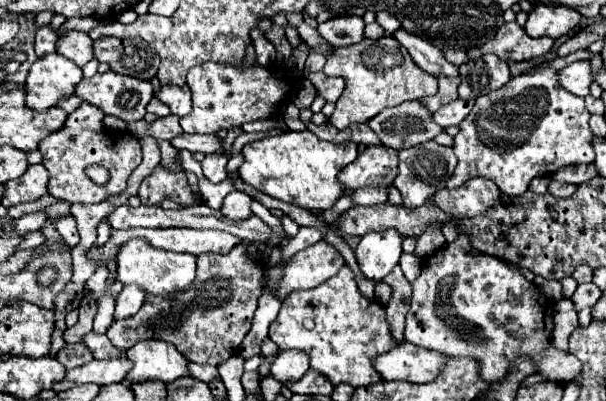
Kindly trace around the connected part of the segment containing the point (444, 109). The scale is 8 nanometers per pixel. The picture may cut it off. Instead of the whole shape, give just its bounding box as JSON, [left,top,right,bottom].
[433,100,475,128]

